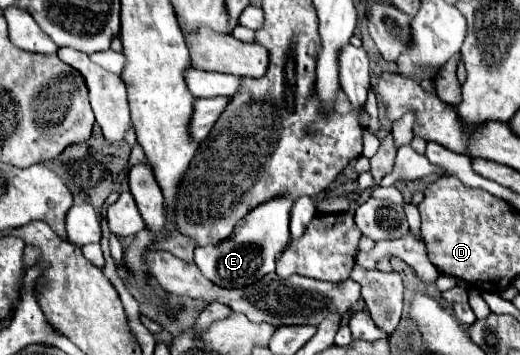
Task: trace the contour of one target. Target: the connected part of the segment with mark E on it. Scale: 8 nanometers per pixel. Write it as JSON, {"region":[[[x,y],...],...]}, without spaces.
{"region":[[[287,197],[261,203],[261,207],[255,207],[249,215],[245,215],[245,219],[241,219],[241,223],[237,223],[229,239],[209,247],[197,247],[195,265],[199,267],[203,277],[225,289],[241,289],[259,281],[263,275],[273,273],[277,257],[281,255],[281,251],[287,247],[291,239],[287,227],[291,205],[293,199]]]}

